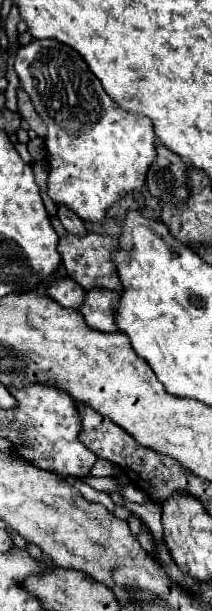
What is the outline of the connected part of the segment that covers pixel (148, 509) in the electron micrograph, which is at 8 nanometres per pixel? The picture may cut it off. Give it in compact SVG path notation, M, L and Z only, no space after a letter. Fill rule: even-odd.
M148 501L142 504L124 504L127 509L134 512L150 529L153 538L163 541L163 526L161 521L161 504Z

